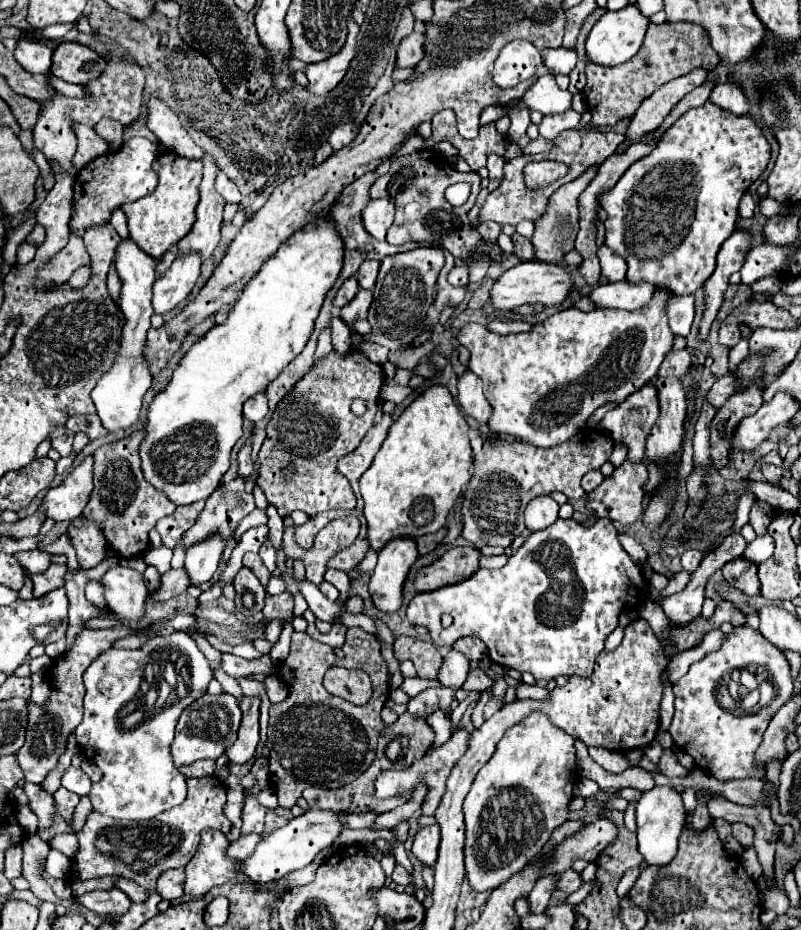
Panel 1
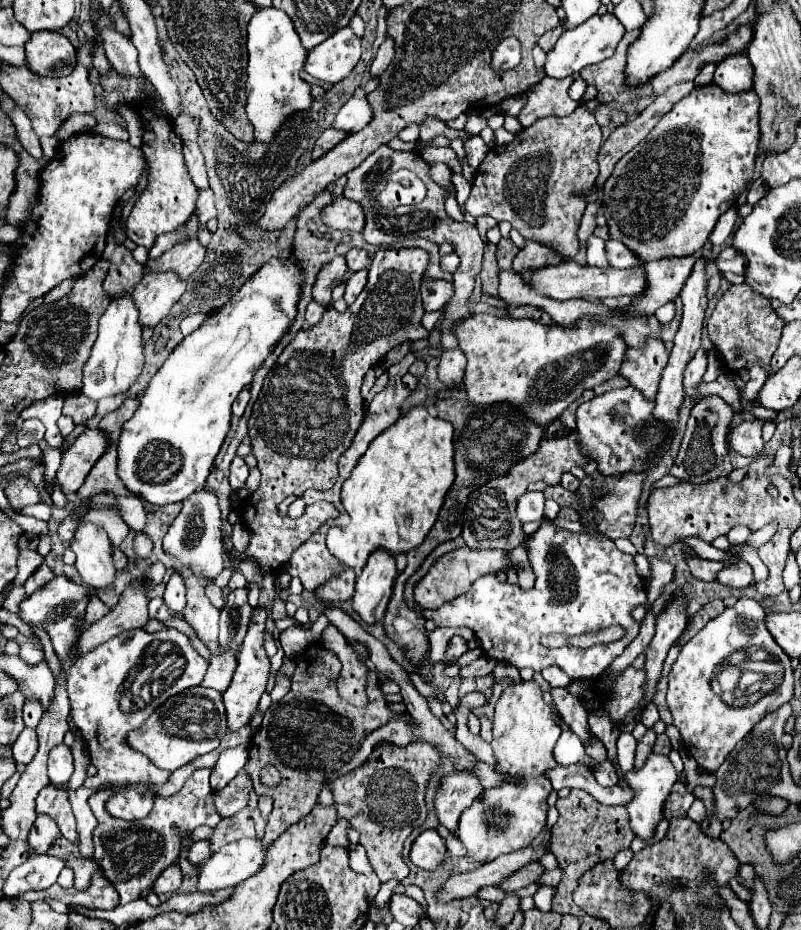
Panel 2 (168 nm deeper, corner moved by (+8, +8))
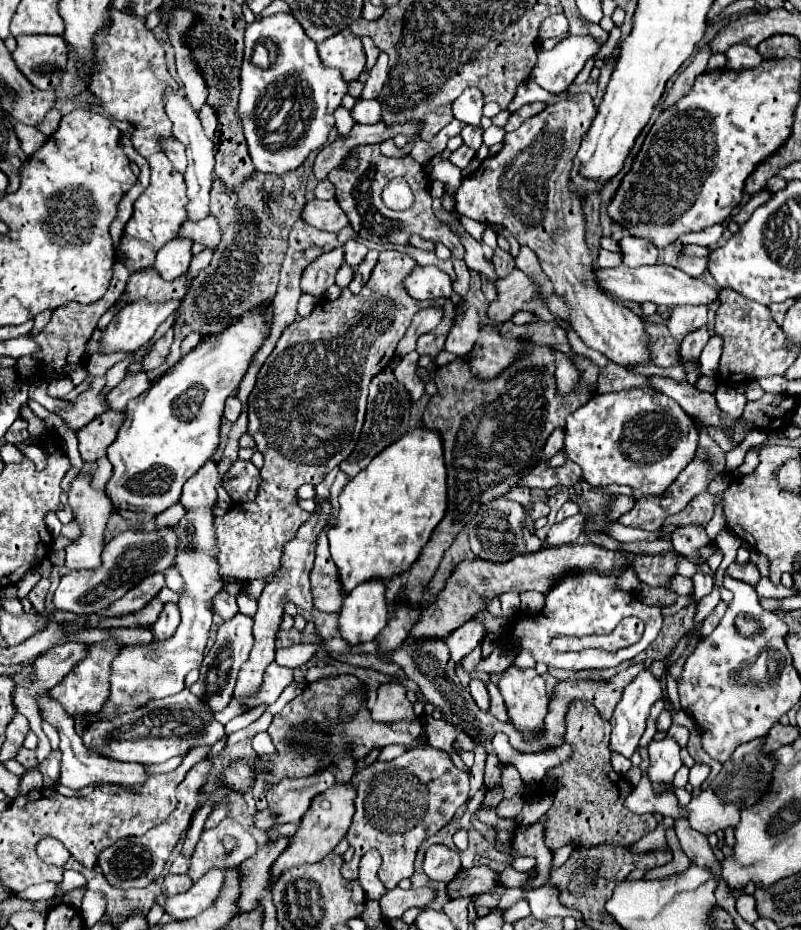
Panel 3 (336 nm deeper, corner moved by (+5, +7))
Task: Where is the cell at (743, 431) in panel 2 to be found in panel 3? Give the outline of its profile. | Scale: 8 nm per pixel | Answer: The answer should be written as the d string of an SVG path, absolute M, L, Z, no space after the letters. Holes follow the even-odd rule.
M648 377L648 383L652 385L654 391L672 397L688 415L698 417L704 425L722 427L714 395L700 391L690 383L674 381L670 377Z

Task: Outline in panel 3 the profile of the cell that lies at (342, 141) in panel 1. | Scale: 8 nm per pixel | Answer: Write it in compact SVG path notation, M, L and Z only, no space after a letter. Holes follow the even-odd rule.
M376 99L372 101L356 101L356 107L352 109L352 117L356 123L378 123L382 119L380 115L380 103Z

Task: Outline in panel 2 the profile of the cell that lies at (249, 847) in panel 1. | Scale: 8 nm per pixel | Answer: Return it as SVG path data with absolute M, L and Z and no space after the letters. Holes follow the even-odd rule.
M205 840L195 842L193 848L189 850L189 860L191 860L191 862L197 862L197 864L199 864L199 862L205 862L209 856L213 856L209 848L211 848L211 846L209 846Z

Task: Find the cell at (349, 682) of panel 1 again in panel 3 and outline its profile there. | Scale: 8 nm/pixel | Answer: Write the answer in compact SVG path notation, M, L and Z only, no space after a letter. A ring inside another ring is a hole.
M386 683L378 689L378 701L372 709L372 719L378 723L414 721L412 703L406 699L406 687L400 683Z

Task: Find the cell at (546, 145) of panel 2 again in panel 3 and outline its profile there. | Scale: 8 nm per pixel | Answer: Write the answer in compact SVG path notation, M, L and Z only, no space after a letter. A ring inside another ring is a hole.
M576 93L564 101L558 101L554 105L546 105L546 109L528 121L524 121L516 131L506 133L502 141L502 151L486 157L482 165L468 177L462 179L458 191L456 191L456 211L468 219L480 221L484 225L504 225L514 239L520 245L530 247L544 273L552 279L554 289L560 297L566 299L566 303L572 309L572 329L578 333L578 337L592 349L602 351L610 361L618 365L628 363L646 363L652 361L648 337L644 333L644 325L636 313L632 313L628 307L622 307L620 301L612 299L604 289L598 287L594 281L594 265L590 249L584 241L584 213L582 213L582 199L570 193L570 165L580 149L580 141L590 127L594 119L596 107L592 103L590 93ZM570 211L570 231L560 231L562 223L566 221Z

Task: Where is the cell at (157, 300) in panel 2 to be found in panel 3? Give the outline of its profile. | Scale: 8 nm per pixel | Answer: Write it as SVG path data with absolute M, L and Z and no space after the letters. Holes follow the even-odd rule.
M136 301L132 305L126 305L120 313L114 315L106 331L100 339L100 353L110 355L116 351L130 353L142 347L150 337L156 333L158 325L166 321L166 317L178 309L180 301L168 301L168 303L148 303L148 301Z

